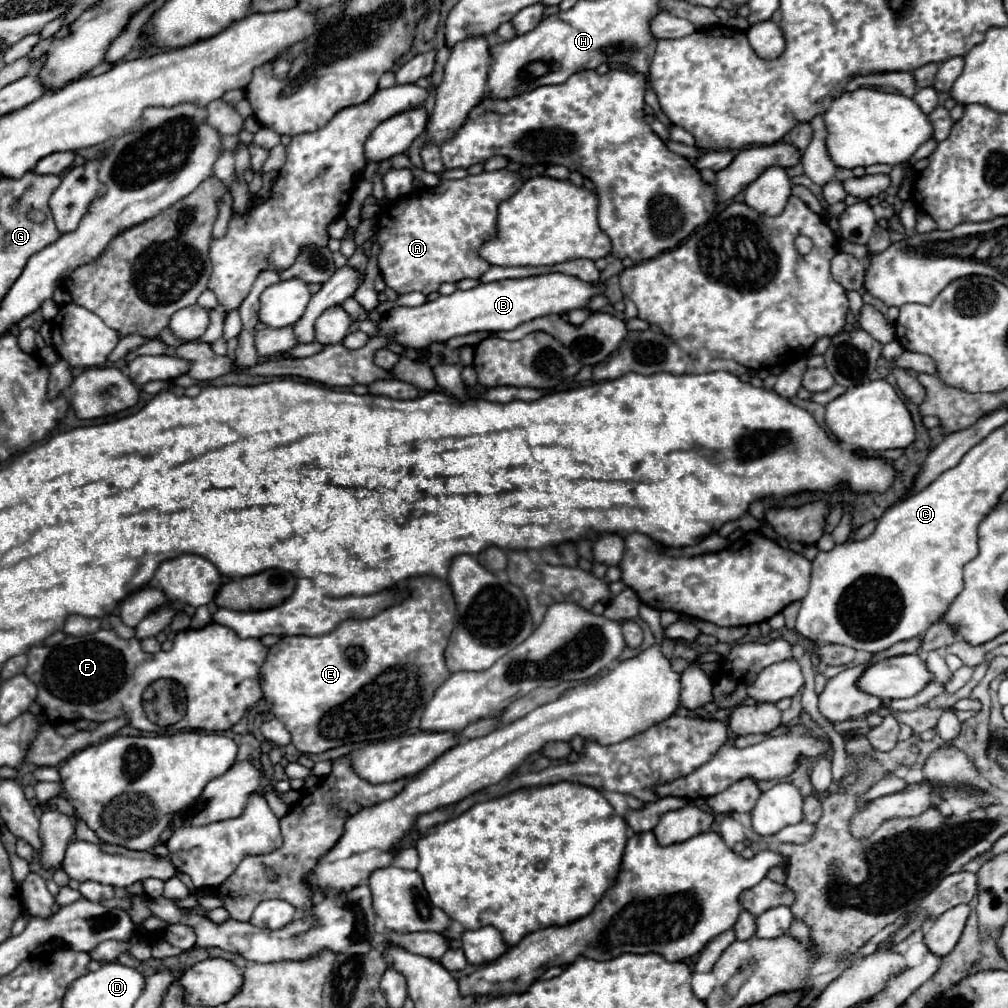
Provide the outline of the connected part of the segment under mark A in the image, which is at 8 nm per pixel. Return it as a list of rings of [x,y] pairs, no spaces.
[[[507,168],[495,172],[481,172],[477,176],[465,176],[461,180],[445,180],[435,188],[419,188],[409,196],[403,196],[395,202],[387,202],[377,216],[377,232],[365,242],[365,254],[371,256],[371,246],[379,244],[377,264],[385,284],[397,294],[405,292],[435,292],[443,282],[459,282],[463,278],[481,278],[491,264],[479,256],[479,248],[495,238],[497,234],[497,208],[503,200],[511,198],[523,180],[519,172],[511,172]]]

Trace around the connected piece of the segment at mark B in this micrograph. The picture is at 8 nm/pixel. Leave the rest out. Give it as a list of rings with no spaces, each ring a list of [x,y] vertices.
[[[545,274],[523,280],[499,280],[479,284],[473,290],[457,290],[451,296],[439,296],[433,302],[425,302],[415,308],[391,308],[381,320],[383,334],[397,334],[397,342],[403,348],[427,348],[431,342],[445,342],[453,336],[471,332],[499,332],[513,330],[523,322],[531,322],[541,316],[567,314],[589,304],[597,294],[605,292],[605,284],[589,284],[569,274]]]

